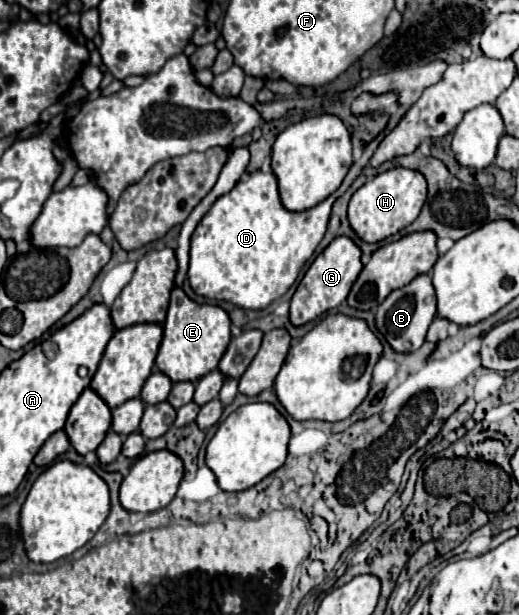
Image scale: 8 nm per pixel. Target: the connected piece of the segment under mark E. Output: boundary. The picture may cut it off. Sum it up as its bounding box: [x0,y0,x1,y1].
[156,287,230,383]

